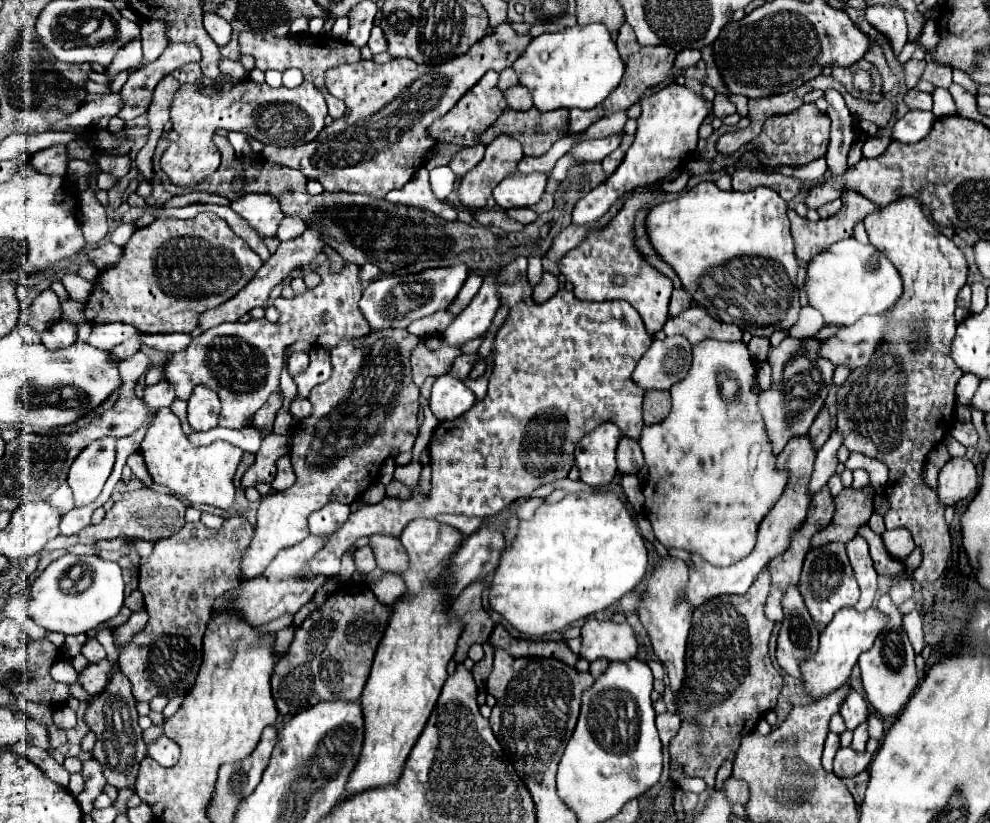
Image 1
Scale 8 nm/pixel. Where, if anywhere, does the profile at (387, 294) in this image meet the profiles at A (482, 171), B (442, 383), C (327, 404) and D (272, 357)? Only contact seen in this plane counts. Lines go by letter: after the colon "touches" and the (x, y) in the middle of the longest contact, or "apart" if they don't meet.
A: apart
B: apart
C: touches (389, 328)
D: touches (362, 311)

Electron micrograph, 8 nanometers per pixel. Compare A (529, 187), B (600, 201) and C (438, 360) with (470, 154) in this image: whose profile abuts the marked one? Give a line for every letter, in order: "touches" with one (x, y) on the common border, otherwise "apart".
A: apart
B: apart
C: apart

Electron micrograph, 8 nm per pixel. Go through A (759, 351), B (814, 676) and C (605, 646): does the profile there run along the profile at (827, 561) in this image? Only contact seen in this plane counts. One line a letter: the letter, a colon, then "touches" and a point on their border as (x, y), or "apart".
A: apart
B: touches (836, 612)
C: apart

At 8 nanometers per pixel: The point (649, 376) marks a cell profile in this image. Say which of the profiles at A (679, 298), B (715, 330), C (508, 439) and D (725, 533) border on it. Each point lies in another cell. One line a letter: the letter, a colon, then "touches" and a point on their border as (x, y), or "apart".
A: apart
B: touches (683, 336)
C: touches (636, 366)
D: touches (687, 371)

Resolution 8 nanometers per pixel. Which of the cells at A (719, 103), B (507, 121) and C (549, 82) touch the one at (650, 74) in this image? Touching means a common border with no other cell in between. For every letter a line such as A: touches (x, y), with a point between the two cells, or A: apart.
A: apart
B: touches (567, 121)
C: touches (615, 87)

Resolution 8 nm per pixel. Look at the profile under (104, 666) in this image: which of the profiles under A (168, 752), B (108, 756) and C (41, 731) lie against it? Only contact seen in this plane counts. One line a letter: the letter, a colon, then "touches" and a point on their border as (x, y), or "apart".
A: apart
B: touches (107, 685)
C: apart

